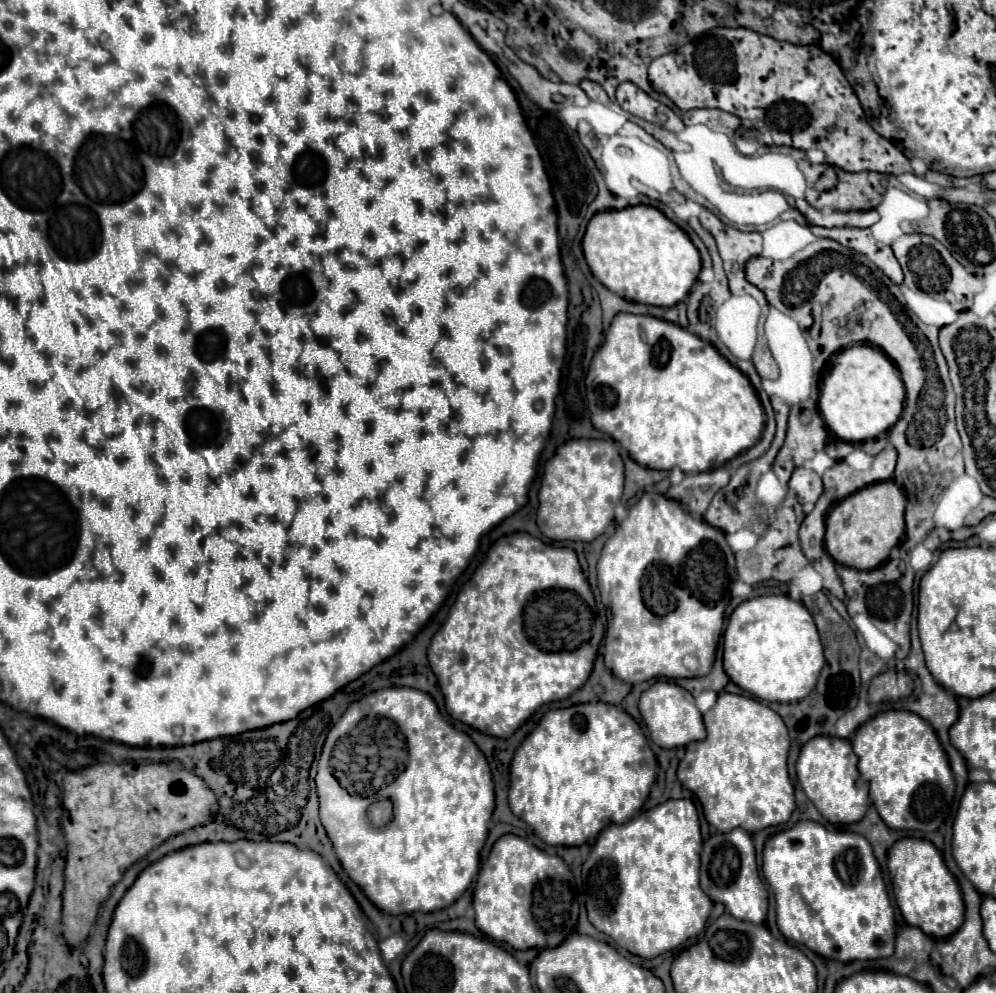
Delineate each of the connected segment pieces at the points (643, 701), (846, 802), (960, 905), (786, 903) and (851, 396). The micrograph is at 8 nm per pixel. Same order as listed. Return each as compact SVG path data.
M654 682L646 692L642 692L638 708L650 730L652 742L658 744L660 748L686 746L694 740L704 740L704 736L706 736L702 714L696 708L694 696L674 682Z
M814 736L800 750L800 758L796 762L798 782L802 784L810 802L830 824L852 824L862 820L862 816L866 814L868 786L860 782L856 764L858 758L852 752L850 742L834 736Z
M902 838L888 850L888 872L896 904L910 926L918 926L932 938L946 938L964 922L964 902L956 878L948 872L932 842Z
M800 820L766 840L762 874L776 898L776 922L784 938L808 946L812 952L840 962L888 958L894 952L894 910L886 884L868 840L854 832L826 830L812 820Z
M854 344L840 350L824 380L820 390L818 408L824 424L844 442L864 442L874 440L892 428L904 406L904 382L890 358L874 346Z

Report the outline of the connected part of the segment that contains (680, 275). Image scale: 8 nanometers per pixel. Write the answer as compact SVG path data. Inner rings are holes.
M648 204L622 210L604 210L590 218L582 238L582 252L590 272L618 296L652 304L674 306L684 300L700 272L700 254L688 234Z

